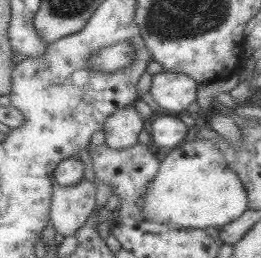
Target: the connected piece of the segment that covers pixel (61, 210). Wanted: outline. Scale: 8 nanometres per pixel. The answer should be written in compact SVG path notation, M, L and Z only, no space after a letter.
M83 179L73 186L63 187L54 183L50 222L56 232L65 236L73 236L93 213L97 183Z

